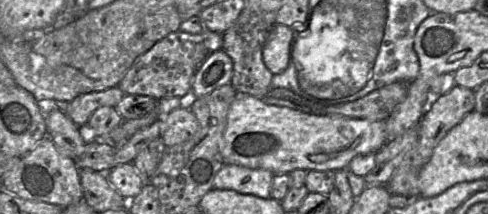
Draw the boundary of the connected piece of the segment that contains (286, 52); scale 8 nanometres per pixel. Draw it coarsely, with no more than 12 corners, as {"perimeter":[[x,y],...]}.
{"perimeter":[[276,24],[263,47],[273,75],[288,67],[292,28]]}

